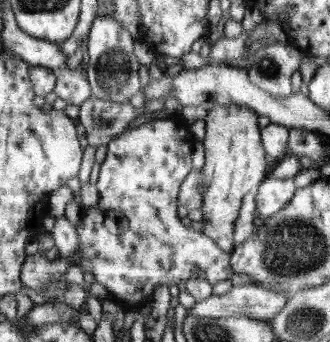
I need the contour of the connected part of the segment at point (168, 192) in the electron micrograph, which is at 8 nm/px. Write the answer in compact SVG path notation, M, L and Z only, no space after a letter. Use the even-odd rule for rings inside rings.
M178 116L166 119L152 120L134 129L124 131L113 137L107 145L107 154L100 167L100 176L96 181L99 194L98 204L83 211L80 225L76 228L78 248L68 258L58 257L52 261L43 252L28 256L23 265L22 282L28 289L42 292L49 281L60 281L70 265L78 265L83 273L92 273L94 279L108 289L108 298L130 303L140 303L144 299L152 299L153 291L158 285L176 285L188 279L201 275L210 284L216 284L224 279L231 279L234 268L231 254L224 251L218 244L214 245L211 237L206 237L202 231L190 231L180 223L178 217L178 199L180 185L186 181L192 169L192 135L176 121Z

